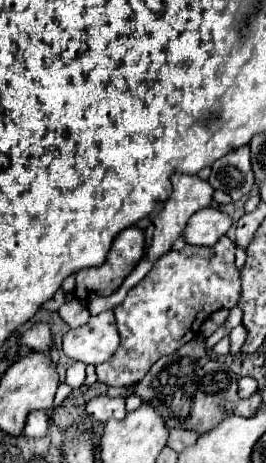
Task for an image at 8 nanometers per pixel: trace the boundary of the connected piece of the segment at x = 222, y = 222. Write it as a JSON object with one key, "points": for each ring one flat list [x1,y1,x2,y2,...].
{"points":[[215,208,199,210,191,220,187,222,187,228,183,230,183,238,187,244,193,246,213,246,231,226,231,218]]}

